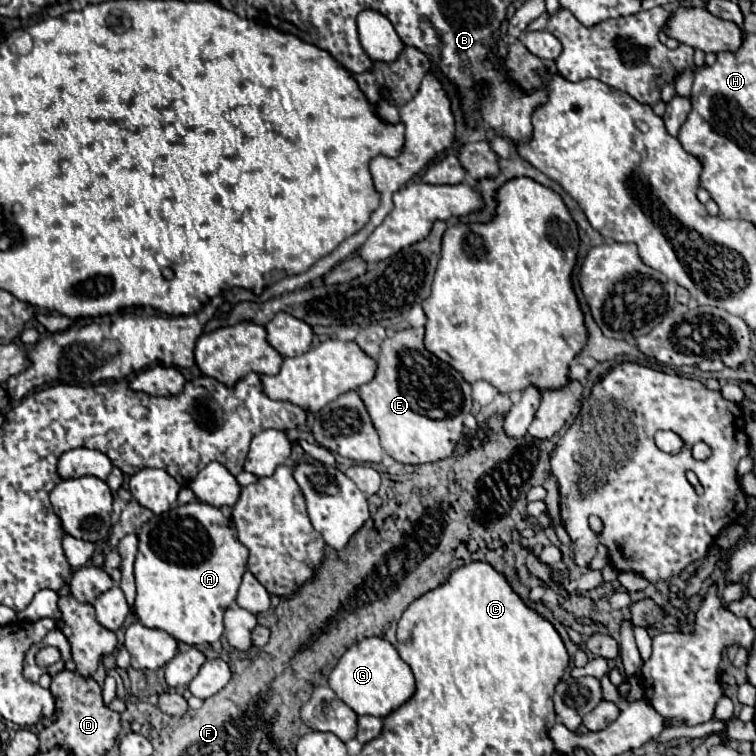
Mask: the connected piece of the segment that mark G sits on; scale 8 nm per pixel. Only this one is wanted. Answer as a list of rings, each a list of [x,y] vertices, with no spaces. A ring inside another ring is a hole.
[[[368,637],[360,643],[352,645],[332,669],[328,683],[332,691],[342,699],[356,715],[372,715],[372,717],[386,717],[392,709],[398,709],[408,697],[412,697],[414,689],[414,675],[412,669],[402,661],[396,647],[380,637]]]

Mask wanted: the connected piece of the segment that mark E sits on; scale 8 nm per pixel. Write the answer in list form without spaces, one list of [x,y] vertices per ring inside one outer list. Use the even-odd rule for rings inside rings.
[[[402,329],[396,331],[392,337],[386,337],[380,345],[380,357],[376,365],[376,375],[370,383],[360,385],[358,393],[370,413],[370,419],[380,435],[380,443],[384,451],[400,461],[400,463],[428,463],[428,461],[440,461],[452,455],[464,427],[464,417],[472,409],[472,395],[470,385],[464,381],[464,377],[450,367],[448,363],[440,361],[436,355],[432,355],[424,347],[424,329]]]

